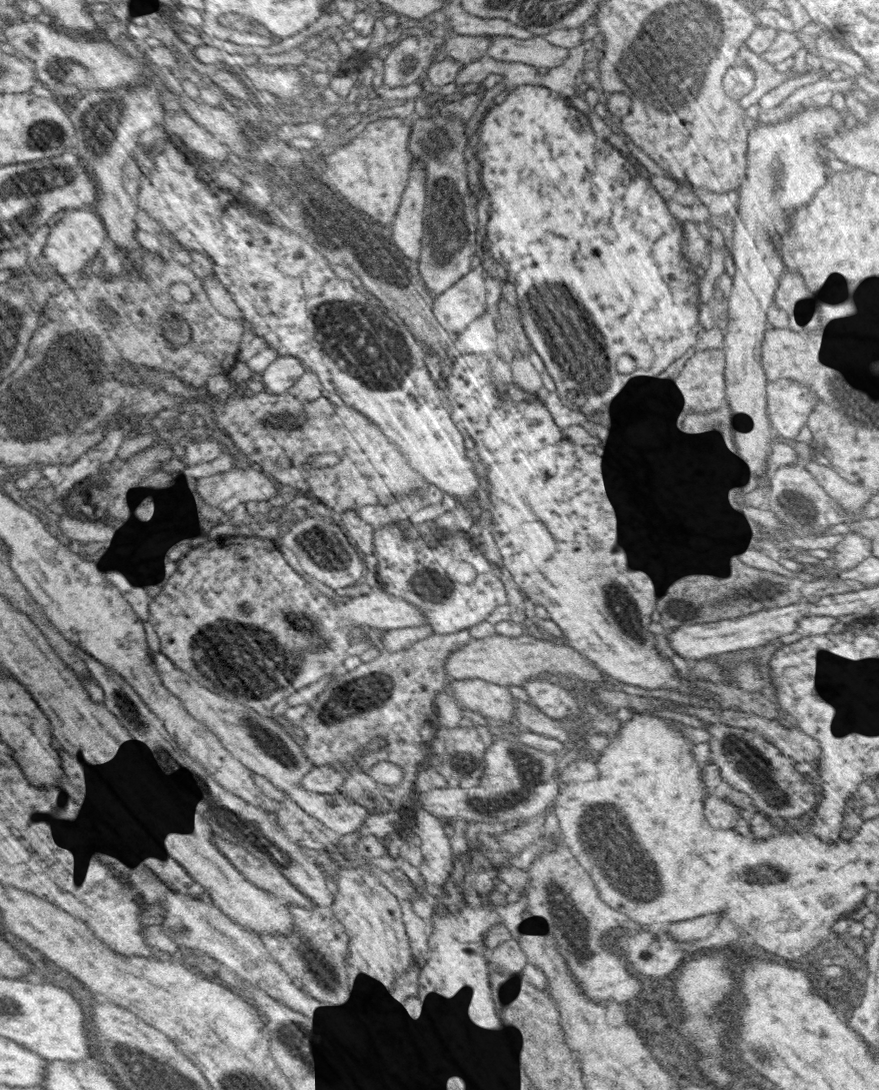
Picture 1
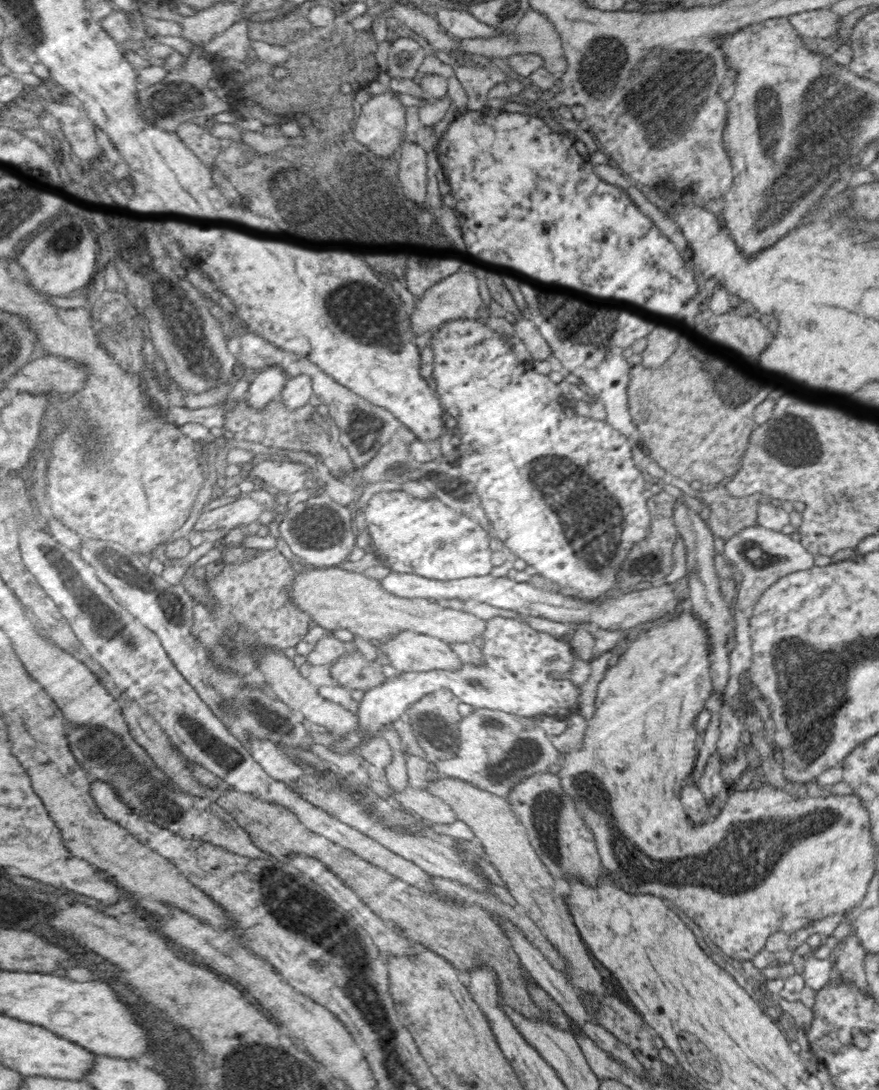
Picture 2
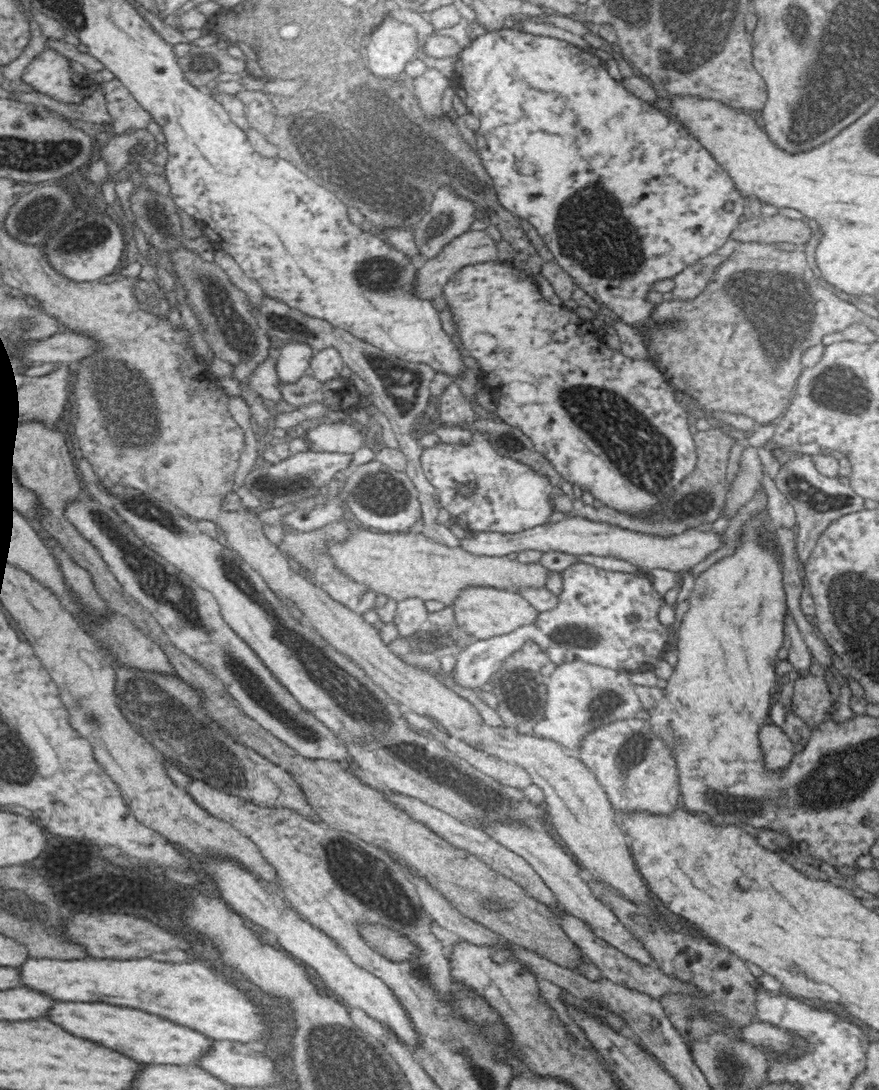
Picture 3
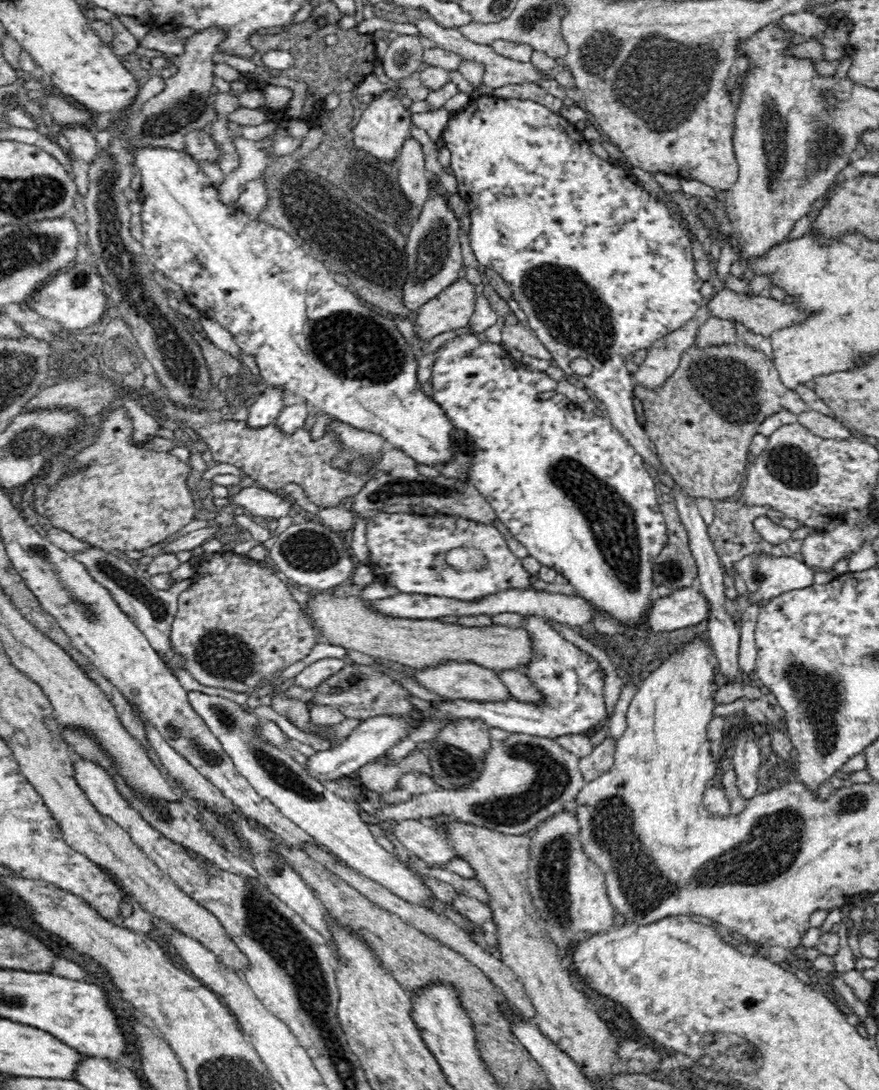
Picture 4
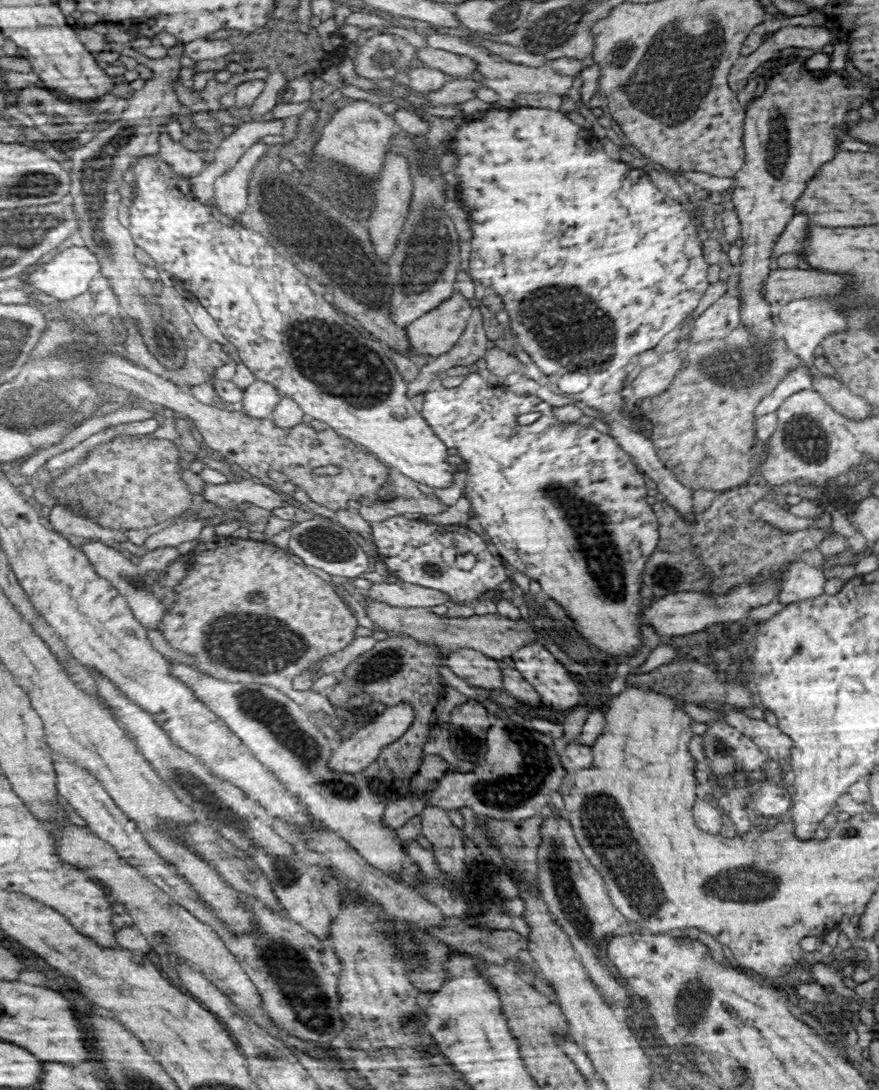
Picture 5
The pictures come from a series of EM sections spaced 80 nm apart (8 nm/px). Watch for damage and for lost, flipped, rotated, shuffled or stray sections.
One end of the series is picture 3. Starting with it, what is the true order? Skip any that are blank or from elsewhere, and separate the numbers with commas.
3, 2, 4, 5, 1

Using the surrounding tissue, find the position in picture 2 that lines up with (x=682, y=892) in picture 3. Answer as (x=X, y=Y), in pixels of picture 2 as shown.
(x=604, y=944)

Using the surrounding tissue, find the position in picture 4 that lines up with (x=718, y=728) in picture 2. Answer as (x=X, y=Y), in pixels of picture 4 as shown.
(x=734, y=731)

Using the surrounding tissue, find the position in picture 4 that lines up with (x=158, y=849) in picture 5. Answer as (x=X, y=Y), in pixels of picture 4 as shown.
(x=162, y=838)

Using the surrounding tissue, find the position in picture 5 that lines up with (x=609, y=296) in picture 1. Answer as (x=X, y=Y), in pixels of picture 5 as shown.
(x=616, y=285)

